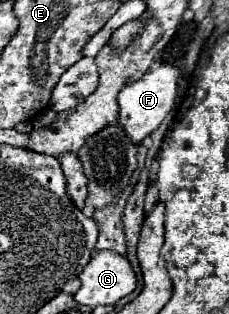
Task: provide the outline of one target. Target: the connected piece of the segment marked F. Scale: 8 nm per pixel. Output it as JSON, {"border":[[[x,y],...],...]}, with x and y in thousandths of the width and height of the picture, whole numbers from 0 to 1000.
{"border":[[[703,204],[677,223],[651,223],[616,255],[590,268],[555,268],[555,280],[528,287],[520,299],[520,401],[563,427],[563,446],[607,459],[633,433],[651,433],[712,376],[747,357],[773,306],[773,248],[782,248],[782,217],[764,204]]]}

